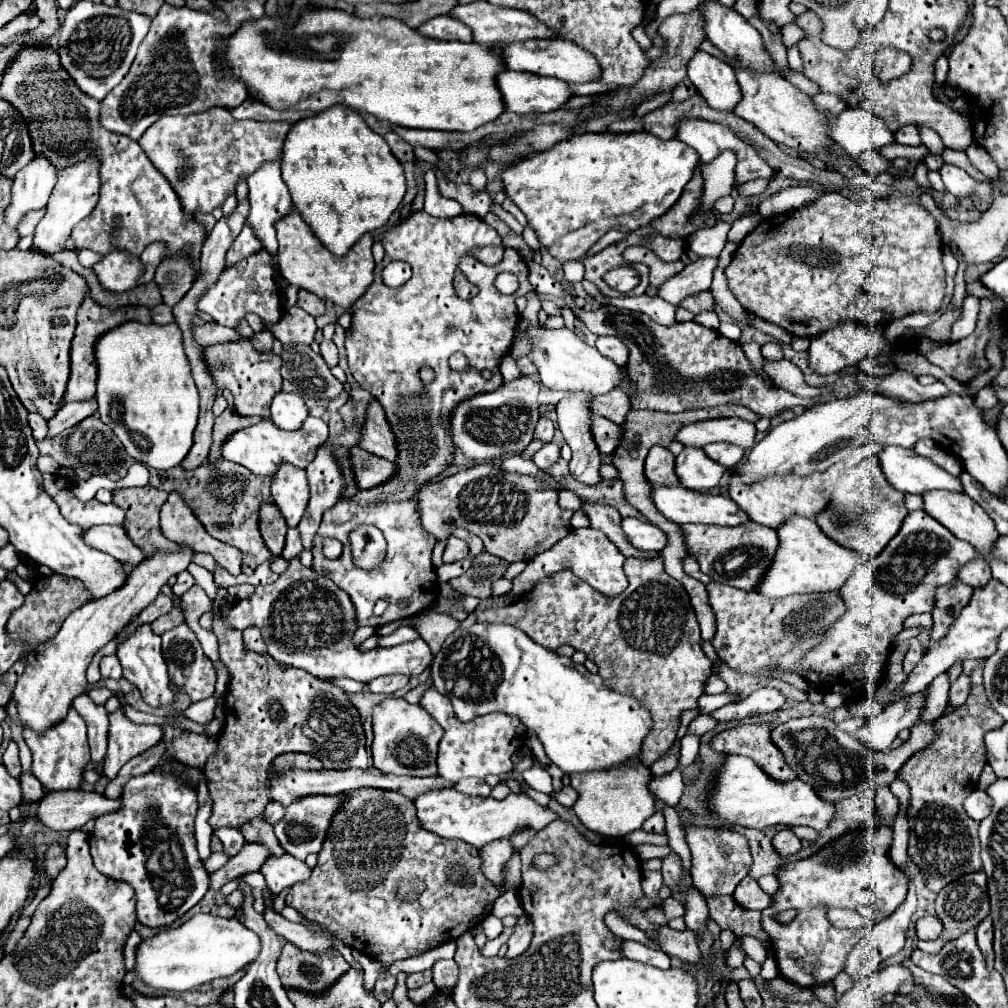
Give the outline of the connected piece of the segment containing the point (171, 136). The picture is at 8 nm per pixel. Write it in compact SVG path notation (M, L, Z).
M213 108L203 114L159 118L139 138L139 146L177 192L183 214L195 218L197 214L211 214L215 208L221 208L241 178L281 156L289 128L289 122L235 120L227 108Z

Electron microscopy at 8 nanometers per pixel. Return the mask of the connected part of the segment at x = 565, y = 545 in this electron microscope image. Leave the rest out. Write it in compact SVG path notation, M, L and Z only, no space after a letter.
M593 528L571 530L561 542L557 542L557 546L551 546L549 550L537 554L537 558L531 558L527 562L525 570L517 578L513 578L513 594L521 596L533 590L533 586L541 582L541 578L553 576L555 572L561 572L561 570L571 570L575 576L579 576L581 580L585 580L589 586L603 592L605 596L617 596L627 588L623 562L625 562L625 556L617 550L617 546L605 534Z

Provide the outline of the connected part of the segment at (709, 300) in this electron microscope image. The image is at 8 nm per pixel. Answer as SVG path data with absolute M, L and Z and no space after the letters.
M709 290L707 292L699 292L699 294L693 294L693 296L685 298L679 306L691 310L693 314L699 314L703 310L711 310L713 308L713 296L711 296Z

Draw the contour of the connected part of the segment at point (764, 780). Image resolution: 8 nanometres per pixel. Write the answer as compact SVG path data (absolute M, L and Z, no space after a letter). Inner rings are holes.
M725 756L725 760L715 770L713 786L705 798L705 808L711 816L719 818L727 826L745 828L769 828L769 826L811 826L823 830L833 818L833 804L821 800L813 788L801 780L777 782L769 778L759 766L747 756Z

